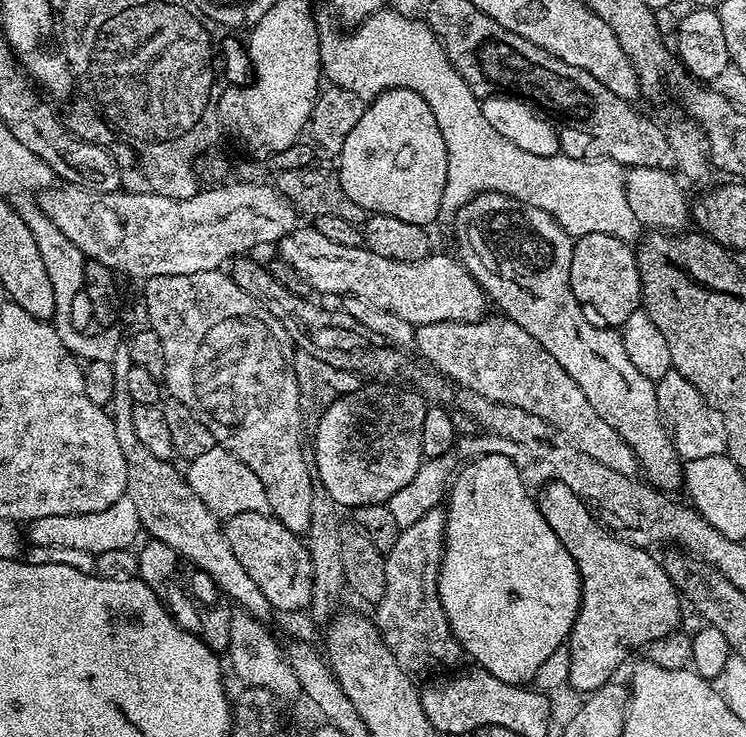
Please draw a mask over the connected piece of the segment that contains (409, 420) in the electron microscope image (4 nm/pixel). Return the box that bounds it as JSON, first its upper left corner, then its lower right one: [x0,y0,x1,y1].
[314,382,429,510]

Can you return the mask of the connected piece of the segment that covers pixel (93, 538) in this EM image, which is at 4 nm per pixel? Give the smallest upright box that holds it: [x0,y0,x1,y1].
[26,494,141,556]

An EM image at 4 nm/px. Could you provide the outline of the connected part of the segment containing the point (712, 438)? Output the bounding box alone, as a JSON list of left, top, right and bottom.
[655,370,725,462]

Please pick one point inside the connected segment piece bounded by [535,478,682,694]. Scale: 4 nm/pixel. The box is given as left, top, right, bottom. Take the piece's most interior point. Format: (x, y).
(626, 598)

